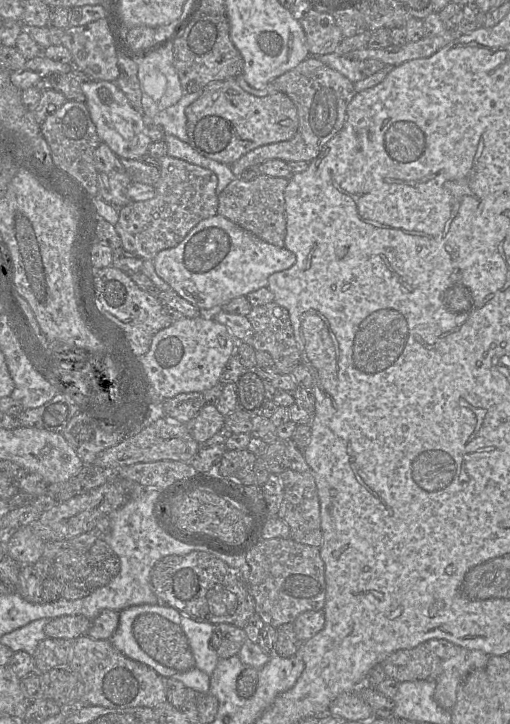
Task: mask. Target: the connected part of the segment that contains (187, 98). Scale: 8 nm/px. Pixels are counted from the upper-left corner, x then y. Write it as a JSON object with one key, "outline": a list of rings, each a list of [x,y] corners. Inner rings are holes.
{"outline":[[[202,90],[184,93],[177,103],[158,112],[151,120],[152,123],[161,126],[165,134],[173,135],[181,141],[189,143],[186,131],[187,118],[185,109],[200,97],[201,92]]]}

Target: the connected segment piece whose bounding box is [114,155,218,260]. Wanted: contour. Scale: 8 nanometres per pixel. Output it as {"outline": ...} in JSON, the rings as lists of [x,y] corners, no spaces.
{"outline":[[[168,155],[159,158],[159,166],[155,196],[145,201],[130,201],[120,208],[114,225],[123,249],[144,260],[153,260],[160,251],[177,246],[200,221],[218,214],[215,173]]]}

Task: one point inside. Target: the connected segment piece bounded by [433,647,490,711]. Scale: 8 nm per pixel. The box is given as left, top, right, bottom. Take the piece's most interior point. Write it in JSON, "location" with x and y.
{"location":[454,671]}

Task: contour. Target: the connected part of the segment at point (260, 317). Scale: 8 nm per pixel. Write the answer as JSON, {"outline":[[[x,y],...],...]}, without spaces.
{"outline":[[[272,301],[252,307],[246,317],[252,326],[252,336],[245,341],[249,341],[256,351],[268,352],[272,356],[279,374],[290,374],[300,363],[300,352],[287,309]]]}

